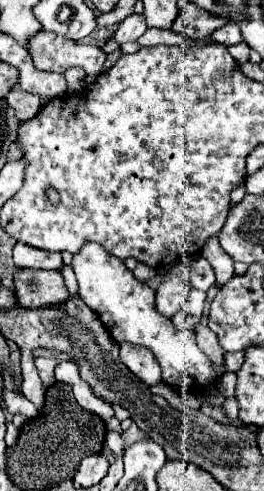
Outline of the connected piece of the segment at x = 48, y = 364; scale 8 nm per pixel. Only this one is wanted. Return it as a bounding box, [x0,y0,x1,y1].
[35,353,73,385]

